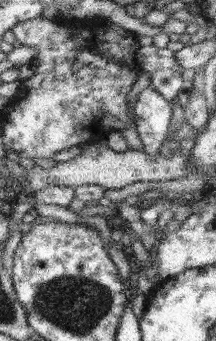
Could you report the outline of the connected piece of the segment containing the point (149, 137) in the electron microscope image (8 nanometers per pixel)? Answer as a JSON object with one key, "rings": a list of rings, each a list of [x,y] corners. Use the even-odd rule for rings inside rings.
{"rings":[[[151,88],[143,89],[135,101],[135,131],[143,144],[147,156],[159,156],[161,146],[165,145],[173,109],[167,99]]]}

